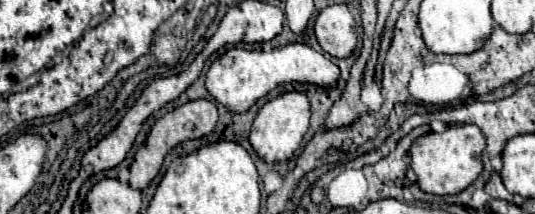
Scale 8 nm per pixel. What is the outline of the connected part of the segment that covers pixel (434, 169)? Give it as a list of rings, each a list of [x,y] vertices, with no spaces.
[[[454,124],[442,134],[432,132],[432,134],[426,134],[422,138],[414,140],[414,144],[410,148],[410,166],[416,172],[418,184],[424,192],[430,192],[430,194],[460,194],[472,182],[476,182],[476,178],[482,172],[482,168],[484,168],[484,164],[482,164],[484,146],[486,146],[486,138],[484,138],[484,134],[478,126],[474,126],[474,124]]]

